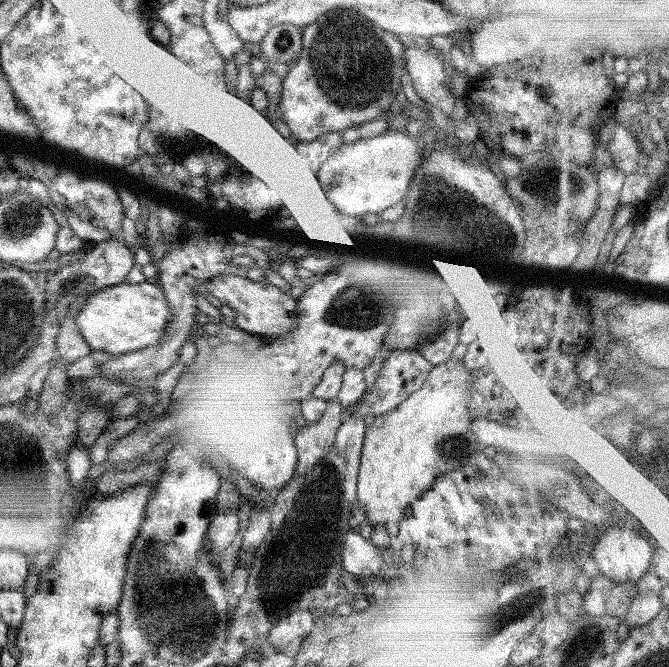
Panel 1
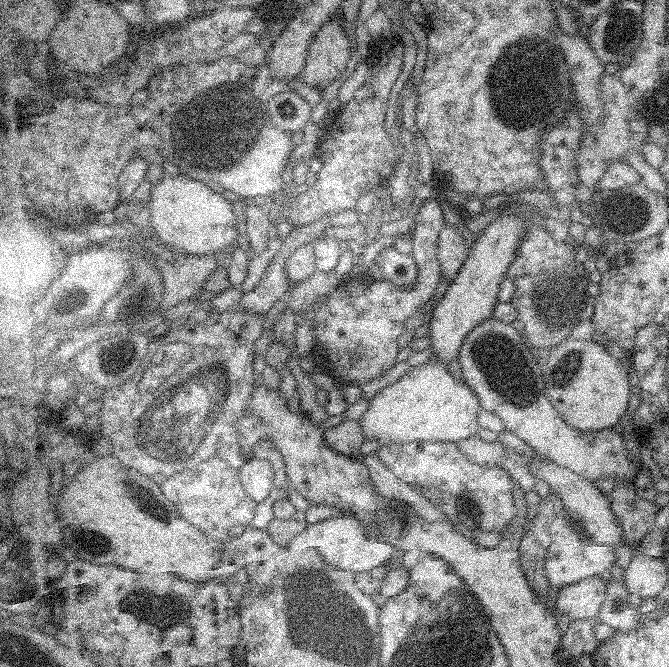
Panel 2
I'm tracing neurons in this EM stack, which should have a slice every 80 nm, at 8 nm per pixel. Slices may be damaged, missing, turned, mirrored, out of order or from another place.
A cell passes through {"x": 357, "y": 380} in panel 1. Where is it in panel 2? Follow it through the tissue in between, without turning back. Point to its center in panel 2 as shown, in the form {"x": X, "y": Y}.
{"x": 258, "y": 475}

